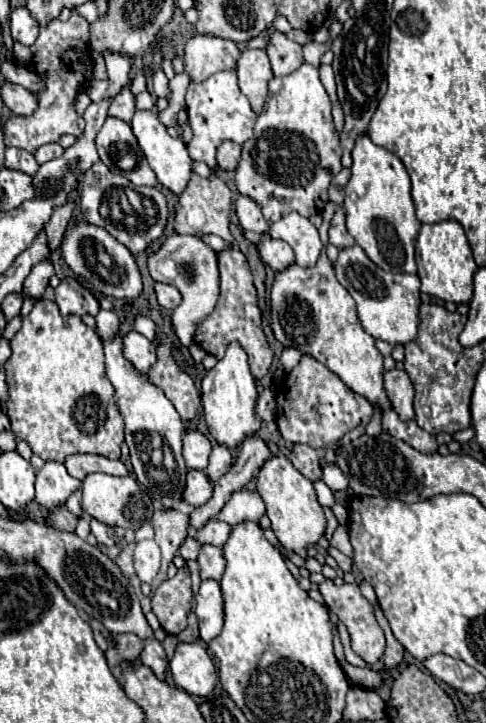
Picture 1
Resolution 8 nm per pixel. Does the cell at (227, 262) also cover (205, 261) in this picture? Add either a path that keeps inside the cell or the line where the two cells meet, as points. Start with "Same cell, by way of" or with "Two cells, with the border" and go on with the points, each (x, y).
Two cells, with the border (193, 340), (196, 326), (208, 314), (214, 311), (219, 298), (220, 277), (216, 252)

